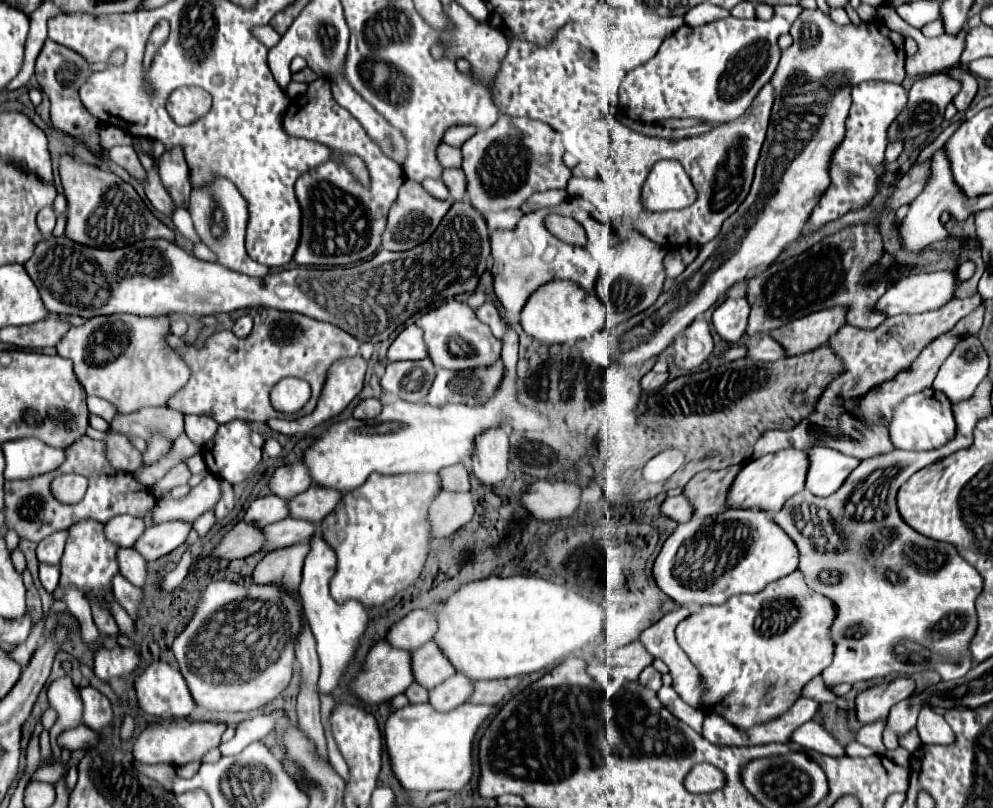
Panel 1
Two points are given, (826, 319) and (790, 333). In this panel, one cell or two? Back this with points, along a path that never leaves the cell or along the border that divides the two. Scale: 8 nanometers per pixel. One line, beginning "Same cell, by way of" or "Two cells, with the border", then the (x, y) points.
Same cell, by way of (791, 335)

